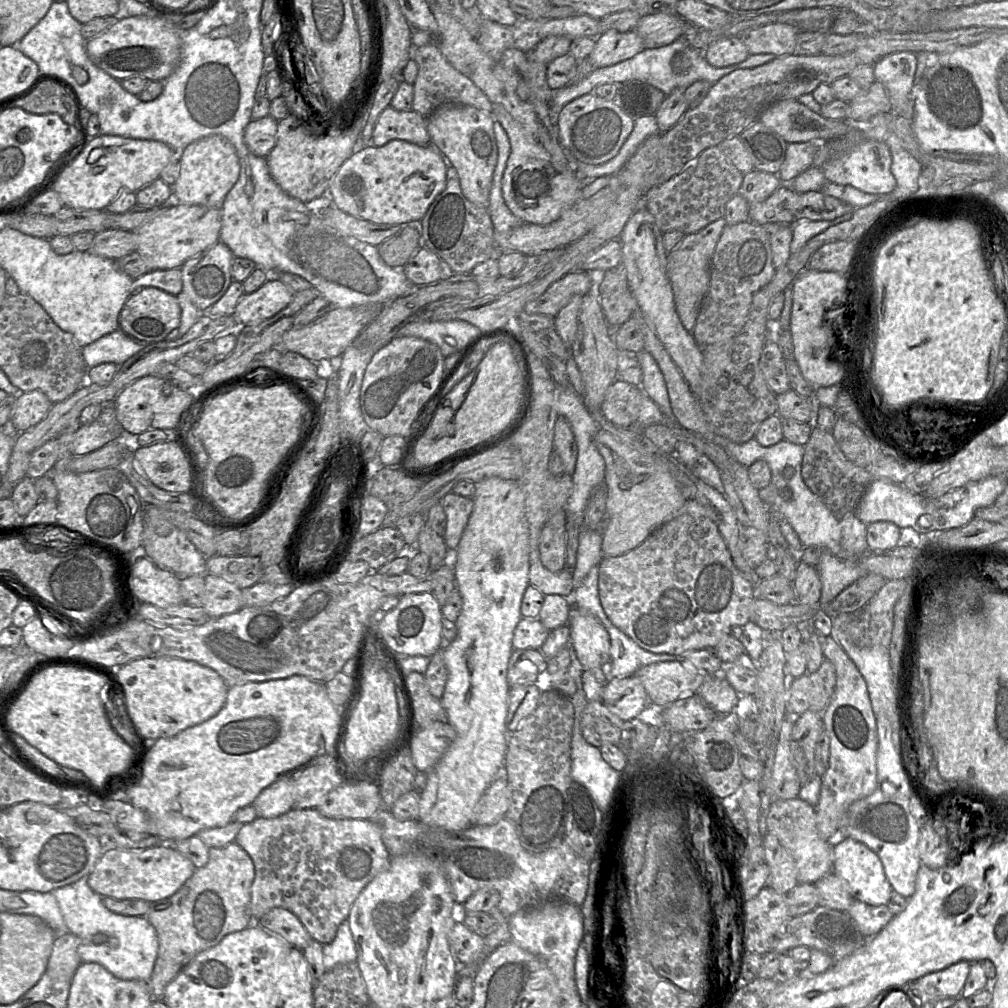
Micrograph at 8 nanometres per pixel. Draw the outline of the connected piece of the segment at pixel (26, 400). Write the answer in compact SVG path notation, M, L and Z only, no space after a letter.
M41 390L23 392L16 399L9 420L18 433L24 432L42 421L52 405Z

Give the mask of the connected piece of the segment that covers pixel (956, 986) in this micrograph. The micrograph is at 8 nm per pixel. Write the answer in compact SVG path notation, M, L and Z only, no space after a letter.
M960 961L943 970L926 974L911 982L911 992L922 1003L958 998L970 971L970 963Z

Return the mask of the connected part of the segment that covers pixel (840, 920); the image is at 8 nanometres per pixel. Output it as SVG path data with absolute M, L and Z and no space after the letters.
M819 905L808 913L789 918L774 938L770 952L788 954L795 947L805 946L810 950L815 949L827 954L834 964L858 951L868 939L862 935L856 922L847 911Z

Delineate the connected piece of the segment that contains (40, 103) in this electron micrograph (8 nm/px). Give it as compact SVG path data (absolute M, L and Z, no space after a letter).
M42 82L28 97L19 100L14 107L33 114L58 114L68 124L73 124L76 117L76 105L72 95L61 85Z

